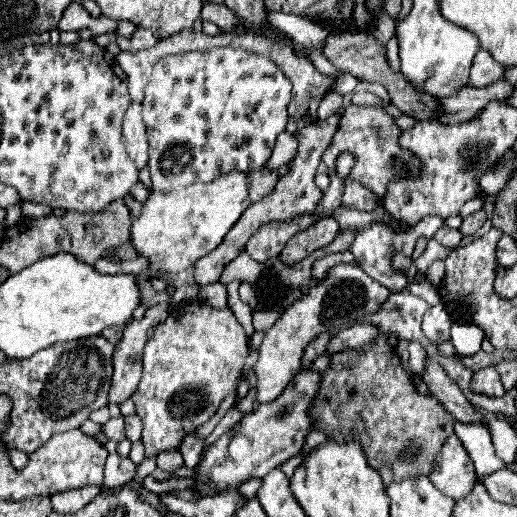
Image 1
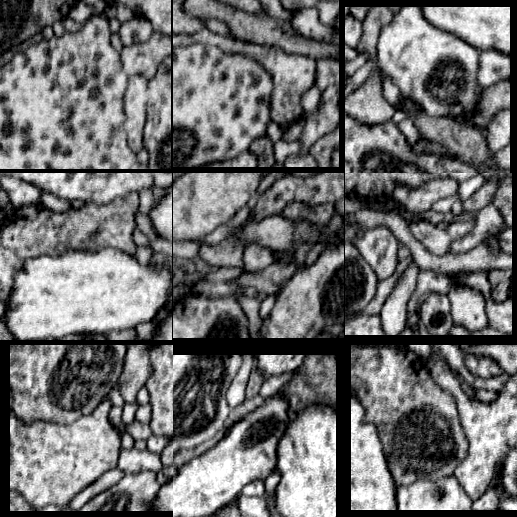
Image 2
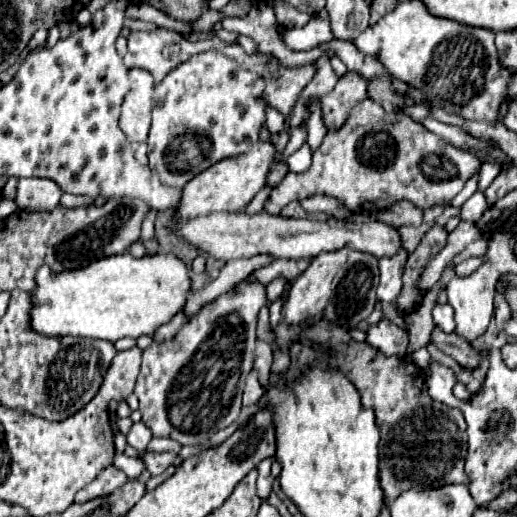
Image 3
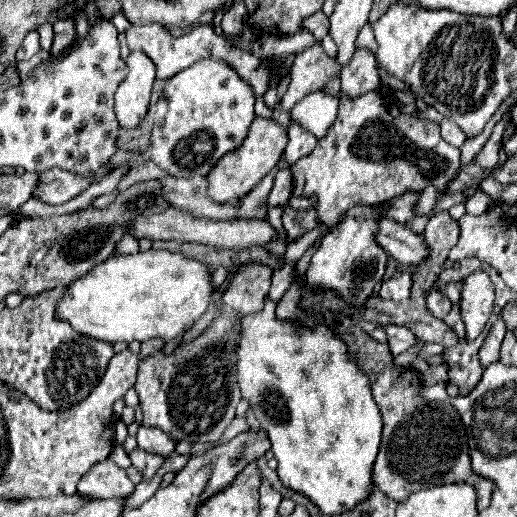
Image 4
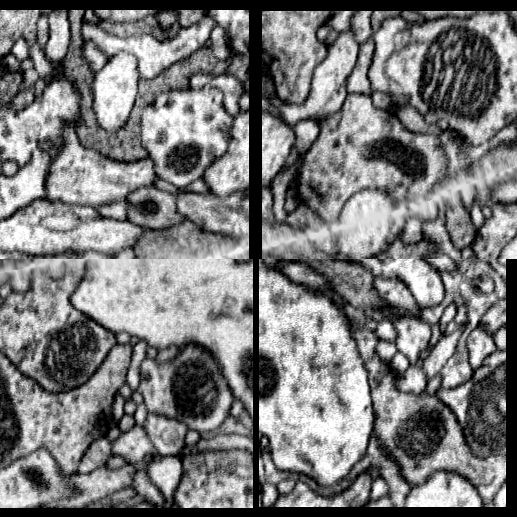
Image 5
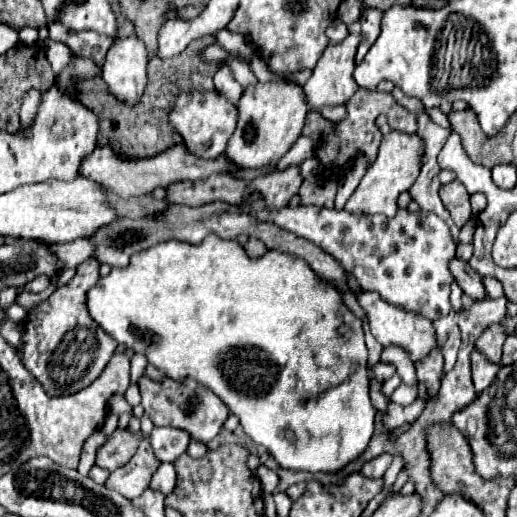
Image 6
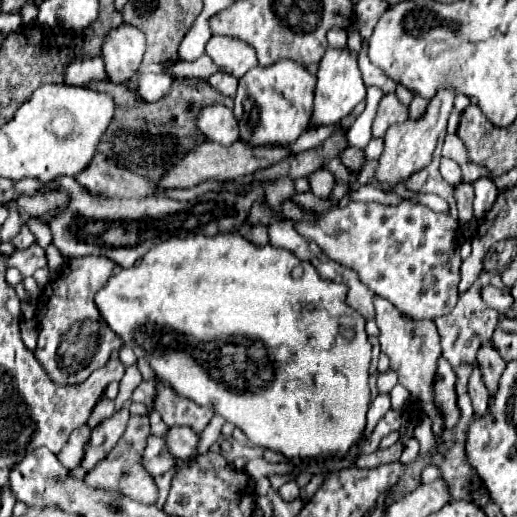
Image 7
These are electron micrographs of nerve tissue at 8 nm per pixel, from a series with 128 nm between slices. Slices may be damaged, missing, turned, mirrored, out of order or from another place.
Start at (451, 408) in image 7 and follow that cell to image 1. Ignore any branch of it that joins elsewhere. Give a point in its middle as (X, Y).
(354, 337)

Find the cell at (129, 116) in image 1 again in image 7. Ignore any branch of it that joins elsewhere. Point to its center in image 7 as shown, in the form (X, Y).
(124, 49)

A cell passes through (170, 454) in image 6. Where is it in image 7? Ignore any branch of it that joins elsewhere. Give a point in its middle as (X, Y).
(183, 441)

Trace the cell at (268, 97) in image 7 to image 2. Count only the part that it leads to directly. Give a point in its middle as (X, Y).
(203, 199)

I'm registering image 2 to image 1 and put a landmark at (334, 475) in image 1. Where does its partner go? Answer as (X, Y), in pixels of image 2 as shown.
(324, 484)

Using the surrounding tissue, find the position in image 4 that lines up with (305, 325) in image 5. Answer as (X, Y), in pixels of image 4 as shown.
(311, 337)

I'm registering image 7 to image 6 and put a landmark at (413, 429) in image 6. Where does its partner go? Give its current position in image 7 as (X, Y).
(413, 429)

